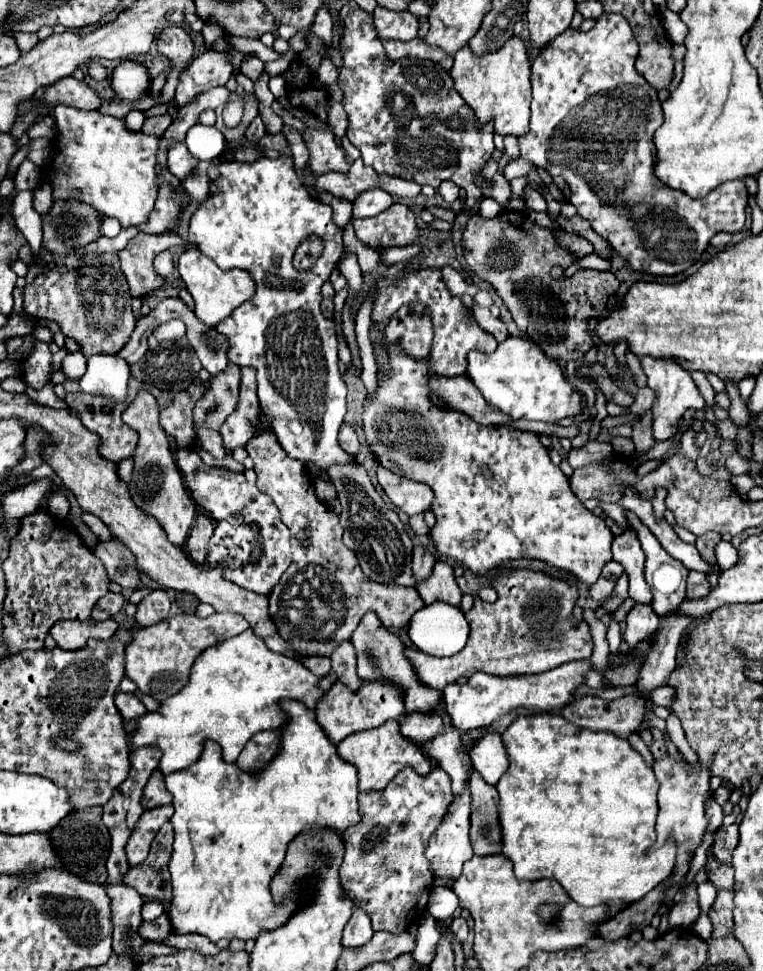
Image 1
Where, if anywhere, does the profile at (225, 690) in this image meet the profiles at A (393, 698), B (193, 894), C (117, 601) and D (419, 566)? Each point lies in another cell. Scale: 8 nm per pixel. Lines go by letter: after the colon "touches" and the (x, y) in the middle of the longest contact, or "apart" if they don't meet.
A: touches (317, 701)
B: touches (201, 755)
C: apart
D: apart

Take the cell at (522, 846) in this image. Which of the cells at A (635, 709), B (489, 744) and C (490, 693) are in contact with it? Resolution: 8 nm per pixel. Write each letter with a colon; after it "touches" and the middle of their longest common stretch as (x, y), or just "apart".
A: touches (591, 728)
B: touches (505, 756)
C: touches (547, 711)

